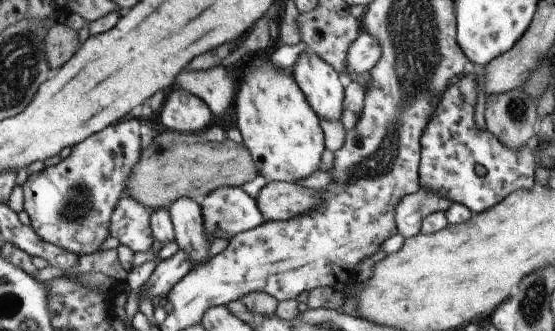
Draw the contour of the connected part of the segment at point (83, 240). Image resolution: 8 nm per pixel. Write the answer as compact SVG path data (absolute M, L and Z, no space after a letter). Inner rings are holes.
M136 118L106 126L104 130L88 136L80 144L70 148L70 154L54 166L46 166L40 172L28 176L22 184L23 210L30 219L30 228L44 242L48 242L61 250L70 253L96 253L100 246L108 240L109 219L114 211L120 194L125 189L126 180L130 176L132 166L140 158L140 132L143 126Z

